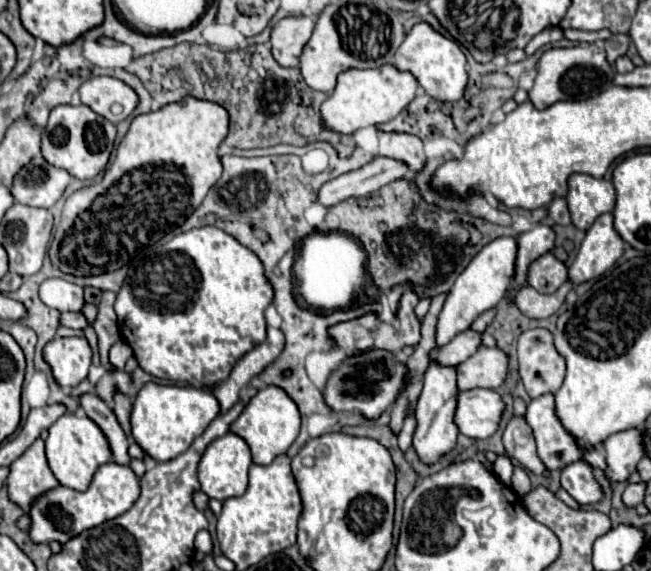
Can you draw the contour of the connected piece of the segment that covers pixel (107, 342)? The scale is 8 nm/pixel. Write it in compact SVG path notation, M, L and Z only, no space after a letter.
M102 292L102 300L98 304L98 318L94 322L94 330L98 334L102 366L108 368L108 370L110 370L108 350L120 338L120 330L118 330L118 324L116 324L116 314L114 314L114 298L116 298L114 292Z

